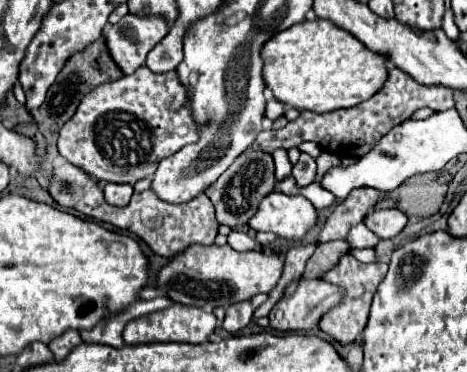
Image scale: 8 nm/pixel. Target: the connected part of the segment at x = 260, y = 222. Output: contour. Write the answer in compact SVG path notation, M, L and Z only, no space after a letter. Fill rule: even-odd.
M271 192L257 216L249 220L253 230L273 232L285 240L303 240L311 228L317 224L315 206L303 196L287 196L283 192Z

